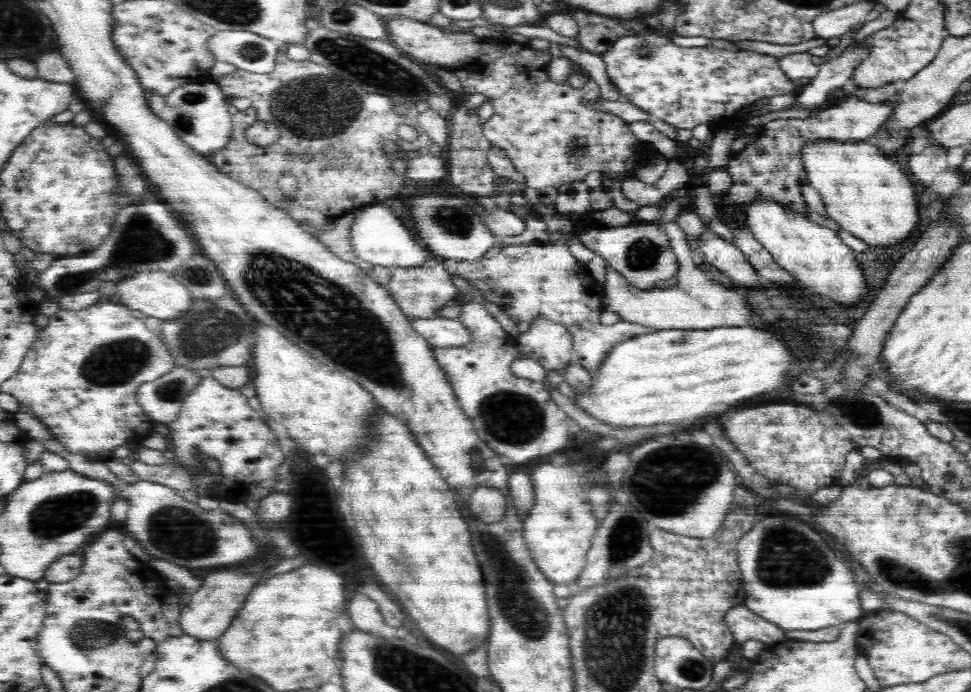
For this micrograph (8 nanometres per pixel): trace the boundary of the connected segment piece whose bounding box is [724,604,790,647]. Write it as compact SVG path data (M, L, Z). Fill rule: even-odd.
M745 604L729 608L724 615L724 622L732 631L737 646L742 645L746 640L760 640L769 647L790 636L785 629L758 616Z

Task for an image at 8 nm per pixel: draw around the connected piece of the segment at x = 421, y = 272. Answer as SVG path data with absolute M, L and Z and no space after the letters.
M442 262L432 267L394 267L391 268L391 272L389 294L401 311L412 321L434 318L436 310L448 304L456 296L456 286L450 282L450 272Z

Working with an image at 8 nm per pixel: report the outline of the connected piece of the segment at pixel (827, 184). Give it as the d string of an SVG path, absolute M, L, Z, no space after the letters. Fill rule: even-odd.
M814 141L801 150L804 156L806 181L820 194L827 215L850 234L872 246L892 246L904 240L918 224L918 204L914 196L914 186L902 172L900 164L886 158L876 146L860 141Z

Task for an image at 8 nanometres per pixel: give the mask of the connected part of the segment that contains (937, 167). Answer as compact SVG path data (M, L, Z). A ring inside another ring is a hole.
M928 143L920 154L910 154L910 162L906 164L914 177L922 186L931 186L934 178L948 169L948 148Z

